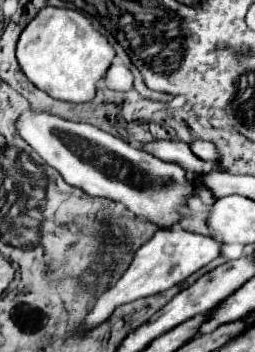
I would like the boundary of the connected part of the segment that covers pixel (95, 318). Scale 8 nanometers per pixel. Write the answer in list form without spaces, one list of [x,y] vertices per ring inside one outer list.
[[[182,228],[176,230],[158,230],[144,246],[138,248],[138,252],[134,254],[134,260],[130,264],[130,268],[126,270],[126,274],[108,290],[104,292],[96,304],[90,308],[90,312],[82,318],[80,326],[78,326],[78,334],[86,334],[92,328],[100,326],[104,320],[108,320],[108,316],[122,304],[134,302],[138,298],[146,298],[158,292],[164,292],[168,288],[172,288],[174,284],[186,280],[190,274],[194,274],[196,270],[200,270],[202,266],[206,266],[208,262],[212,262],[214,258],[220,256],[220,248],[222,244],[216,242],[214,238],[208,236],[200,236],[200,234],[192,234],[186,232]]]

